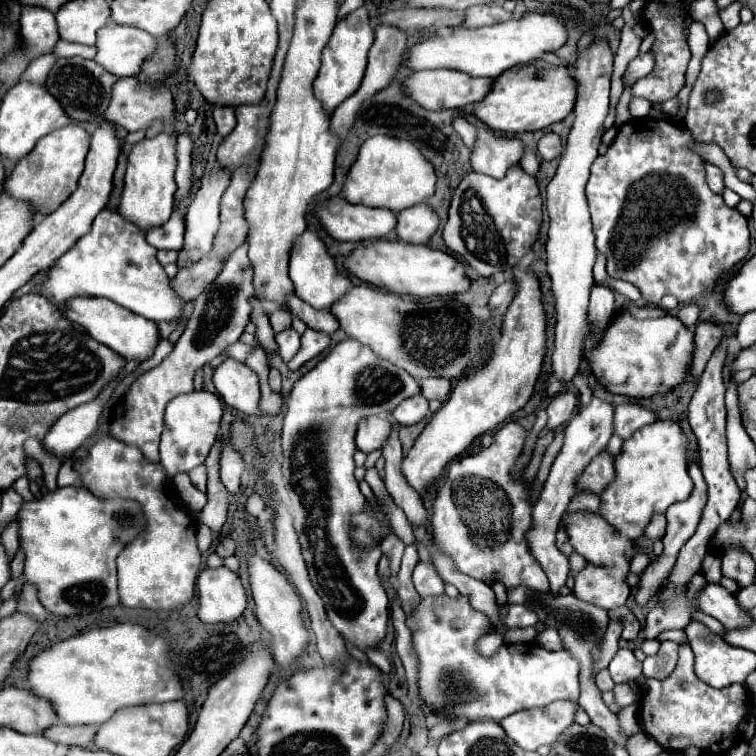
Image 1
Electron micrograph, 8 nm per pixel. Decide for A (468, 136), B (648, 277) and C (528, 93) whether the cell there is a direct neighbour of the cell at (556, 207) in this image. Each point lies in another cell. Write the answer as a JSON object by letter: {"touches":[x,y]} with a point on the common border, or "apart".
{"A":"apart","B":{"touches":[588,207]},"C":{"touches":[576,90]}}

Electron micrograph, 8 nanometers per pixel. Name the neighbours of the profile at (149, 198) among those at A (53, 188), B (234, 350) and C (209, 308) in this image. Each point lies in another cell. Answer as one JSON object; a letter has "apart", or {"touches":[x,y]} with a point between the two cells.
{"A":"apart","B":"apart","C":"apart"}

